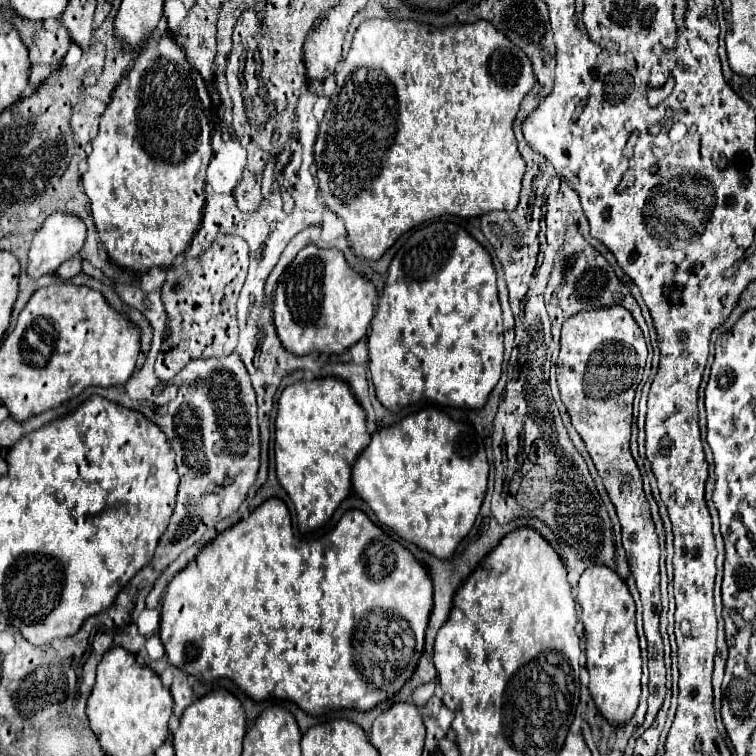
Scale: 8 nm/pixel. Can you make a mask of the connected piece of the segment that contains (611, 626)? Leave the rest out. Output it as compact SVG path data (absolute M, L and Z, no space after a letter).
M605 565L589 567L577 585L577 603L581 605L581 621L585 625L585 637L587 637L587 671L589 671L589 693L593 697L595 707L599 713L613 725L613 727L625 727L641 697L641 653L639 653L639 639L635 631L635 603L633 597L625 585L625 581L611 571Z

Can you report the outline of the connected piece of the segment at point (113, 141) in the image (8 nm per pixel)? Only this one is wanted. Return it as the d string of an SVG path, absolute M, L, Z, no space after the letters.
M165 29L161 39L155 39L155 35L149 35L147 43L143 43L143 47L139 47L137 57L133 61L133 65L127 69L127 73L121 77L119 85L113 91L111 103L107 105L105 113L101 115L101 125L99 125L99 133L97 137L91 141L91 153L87 155L87 163L89 169L83 175L83 187L85 193L91 201L91 215L99 233L99 241L105 245L109 259L123 267L123 269L131 269L135 273L147 273L151 267L171 267L173 261L177 259L177 255L185 253L189 249L191 237L197 233L199 225L201 225L201 217L203 217L203 205L205 205L205 171L207 165L213 157L213 149L211 149L211 127L205 115L205 107L197 95L195 83L191 79L191 65L187 63L187 57L183 57L183 47L179 47L175 33L171 29Z

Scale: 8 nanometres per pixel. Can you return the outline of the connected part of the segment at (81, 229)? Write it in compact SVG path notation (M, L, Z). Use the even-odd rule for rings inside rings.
M53 213L33 235L27 255L27 275L39 279L53 275L59 265L81 251L85 243L85 223L67 213Z

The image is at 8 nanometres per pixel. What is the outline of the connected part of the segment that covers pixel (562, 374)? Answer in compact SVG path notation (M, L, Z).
M619 305L579 311L561 327L561 349L557 357L557 385L571 425L581 435L601 479L617 509L623 547L639 589L643 605L643 629L649 651L649 695L665 695L663 639L659 633L659 541L651 521L649 503L643 493L641 473L629 451L631 407L635 389L643 377L647 347L633 315Z

